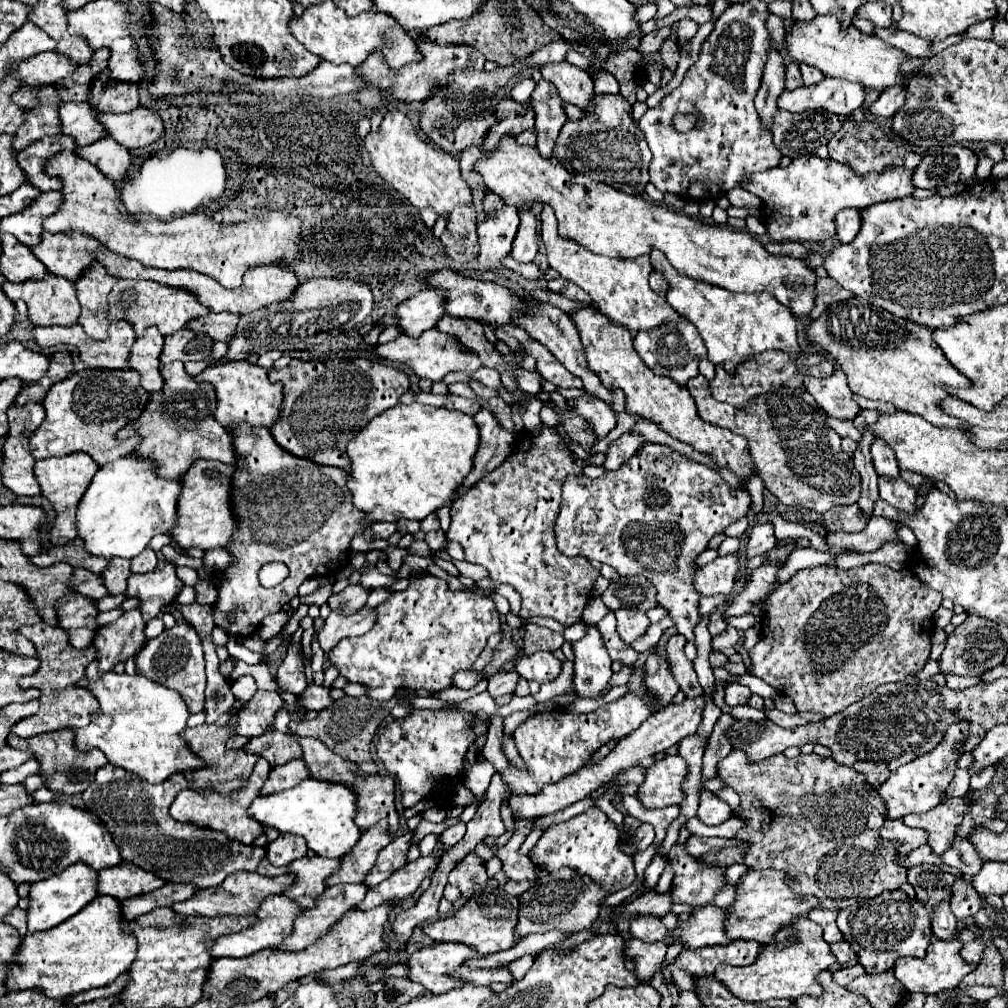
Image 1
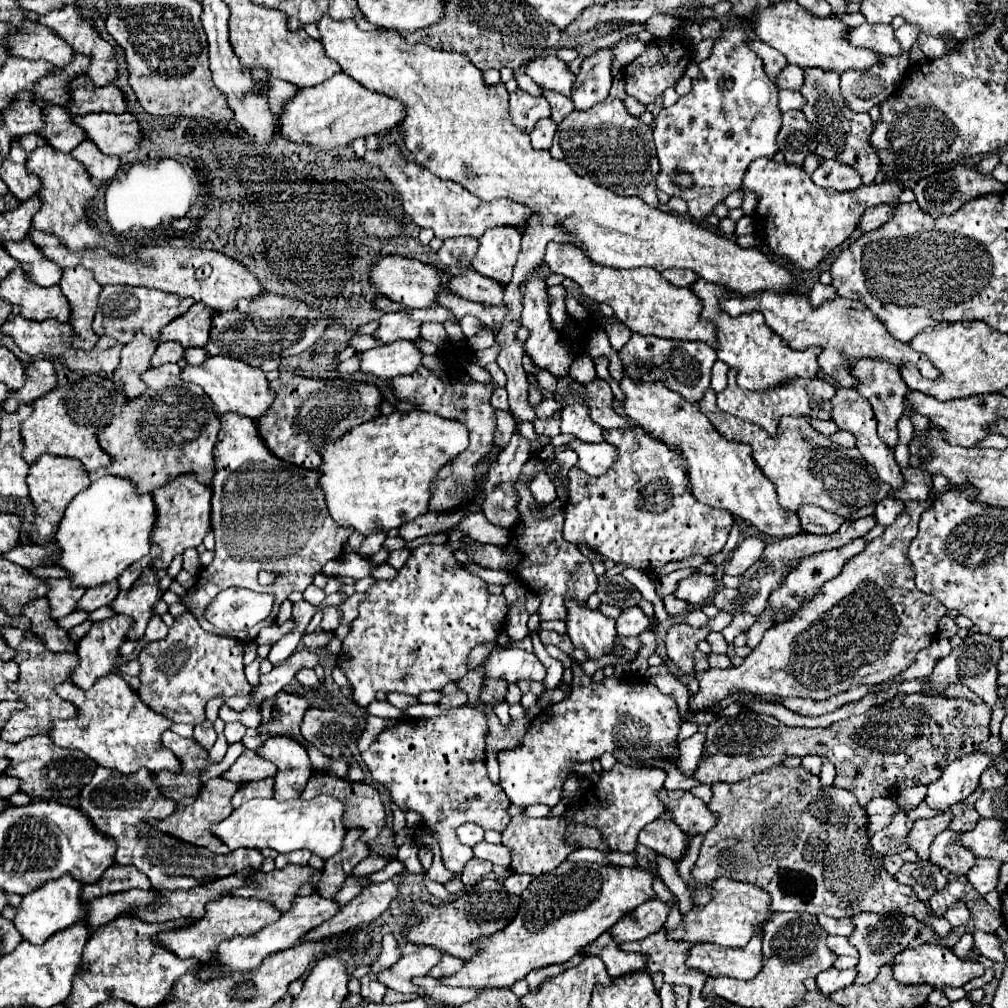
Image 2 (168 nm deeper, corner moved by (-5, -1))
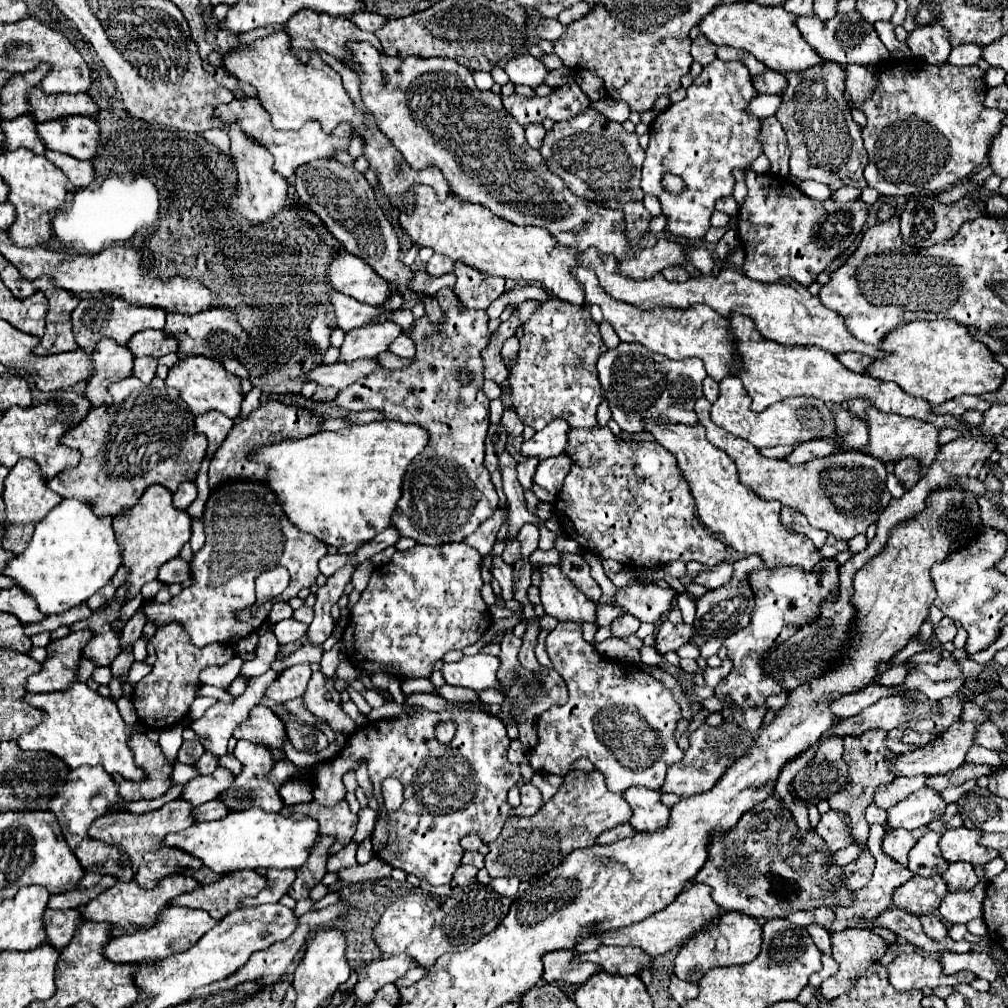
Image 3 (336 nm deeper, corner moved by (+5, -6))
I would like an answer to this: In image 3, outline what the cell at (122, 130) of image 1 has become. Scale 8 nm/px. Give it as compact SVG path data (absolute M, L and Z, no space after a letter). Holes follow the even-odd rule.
M82 115L38 123L36 131L46 149L66 153L76 159L92 159L100 137L96 121Z

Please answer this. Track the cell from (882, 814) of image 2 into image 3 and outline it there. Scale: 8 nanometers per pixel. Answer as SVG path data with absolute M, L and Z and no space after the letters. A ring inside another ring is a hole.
M828 811L826 815L822 815L820 823L816 825L814 831L818 833L818 837L822 837L828 853L836 853L838 849L844 849L852 843L850 829L848 829L846 821L848 821L846 813Z

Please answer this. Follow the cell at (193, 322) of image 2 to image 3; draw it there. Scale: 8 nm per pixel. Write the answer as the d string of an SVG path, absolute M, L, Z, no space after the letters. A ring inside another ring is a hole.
M146 329L136 333L126 347L132 351L134 357L142 357L142 355L150 355L150 357L162 357L166 353L174 353L178 349L178 341L172 337L166 337L164 331L154 331L154 329Z

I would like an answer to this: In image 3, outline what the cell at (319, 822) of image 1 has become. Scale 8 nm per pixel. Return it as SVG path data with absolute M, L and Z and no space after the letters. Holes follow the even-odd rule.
M250 807L246 811L228 813L218 821L194 823L190 829L170 833L162 839L162 845L190 853L214 873L232 873L258 867L298 869L306 863L316 837L318 823L310 817L282 817L280 813L266 813L260 807Z

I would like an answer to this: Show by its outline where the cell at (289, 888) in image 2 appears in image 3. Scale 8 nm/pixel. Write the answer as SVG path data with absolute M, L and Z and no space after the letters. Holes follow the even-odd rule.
M246 869L246 871L222 875L214 883L200 885L198 889L182 893L174 901L170 901L170 905L202 909L210 913L210 917L220 921L230 911L240 909L240 899L254 897L264 887L266 887L266 879L260 877L256 871Z

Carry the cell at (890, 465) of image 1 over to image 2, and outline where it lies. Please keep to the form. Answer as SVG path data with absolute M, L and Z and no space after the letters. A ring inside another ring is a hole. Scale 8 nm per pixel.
M858 360L856 364L856 374L858 378L858 386L856 390L872 404L876 420L878 420L878 436L884 440L884 444L894 450L898 444L898 430L896 430L896 422L898 418L904 414L904 396L908 392L908 386L904 384L900 372L896 372L896 368L884 360Z

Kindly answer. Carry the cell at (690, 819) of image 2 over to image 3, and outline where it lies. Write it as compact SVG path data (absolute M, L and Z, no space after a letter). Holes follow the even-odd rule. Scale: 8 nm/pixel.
M634 787L626 789L622 793L626 797L626 803L632 807L630 825L636 831L656 831L666 827L670 809L660 803L660 795L646 787Z

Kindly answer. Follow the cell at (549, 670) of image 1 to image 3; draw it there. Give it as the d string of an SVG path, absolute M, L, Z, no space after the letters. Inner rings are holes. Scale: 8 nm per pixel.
M478 653L472 657L462 657L456 663L444 663L440 673L446 685L484 691L488 687L494 687L494 689L498 687L496 683L498 665L500 665L498 657Z

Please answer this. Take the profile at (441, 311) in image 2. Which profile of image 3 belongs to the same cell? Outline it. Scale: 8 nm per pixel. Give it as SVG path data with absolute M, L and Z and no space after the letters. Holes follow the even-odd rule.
M332 289L332 295L328 295L328 299L334 305L338 327L342 331L352 331L354 327L370 323L376 315L386 313L386 311L378 311L376 307L364 305L364 303L352 299L352 297L346 297L346 295L342 295L342 293L334 291L334 289Z

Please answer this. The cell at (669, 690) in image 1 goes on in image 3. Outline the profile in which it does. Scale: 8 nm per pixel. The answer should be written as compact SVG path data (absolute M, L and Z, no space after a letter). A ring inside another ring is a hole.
M662 619L658 623L658 631L656 631L656 649L660 655L668 653L668 651L676 651L682 645L686 645L694 635L694 627L686 625L686 623L672 623L668 619Z

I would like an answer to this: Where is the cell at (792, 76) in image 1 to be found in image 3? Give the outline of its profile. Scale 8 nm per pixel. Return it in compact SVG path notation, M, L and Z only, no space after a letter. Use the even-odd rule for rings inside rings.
M766 69L764 73L752 77L752 81L754 81L754 89L758 89L758 93L761 94L780 95L786 89L786 85L788 85L786 77L782 73L774 73L772 69L770 71Z

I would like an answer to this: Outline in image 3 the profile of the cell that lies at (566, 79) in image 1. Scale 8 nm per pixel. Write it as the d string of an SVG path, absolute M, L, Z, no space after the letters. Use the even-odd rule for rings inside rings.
M520 55L520 57L514 57L506 63L504 71L508 73L510 81L512 83L520 83L520 85L530 85L530 87L536 87L536 85L542 85L544 83L544 77L548 75L546 67L532 55Z

